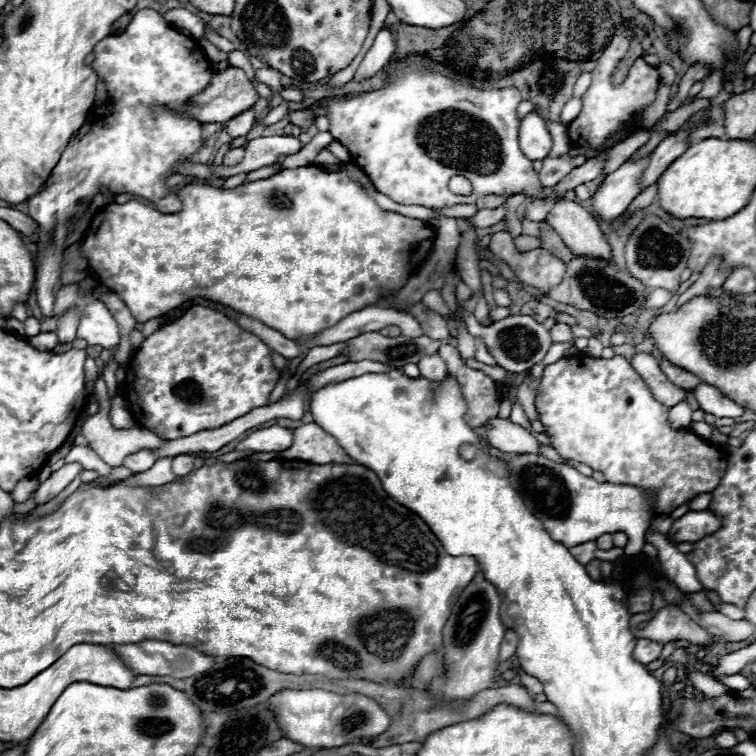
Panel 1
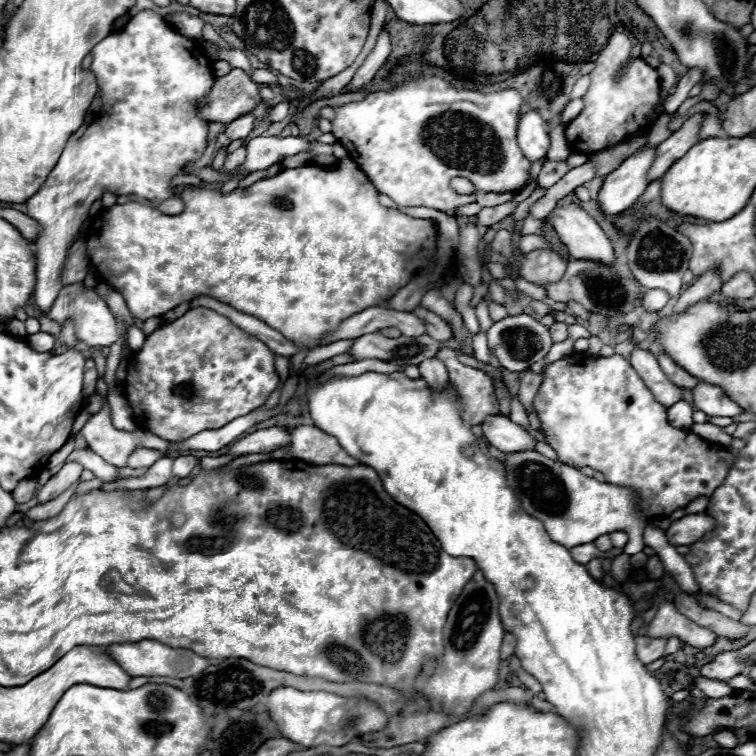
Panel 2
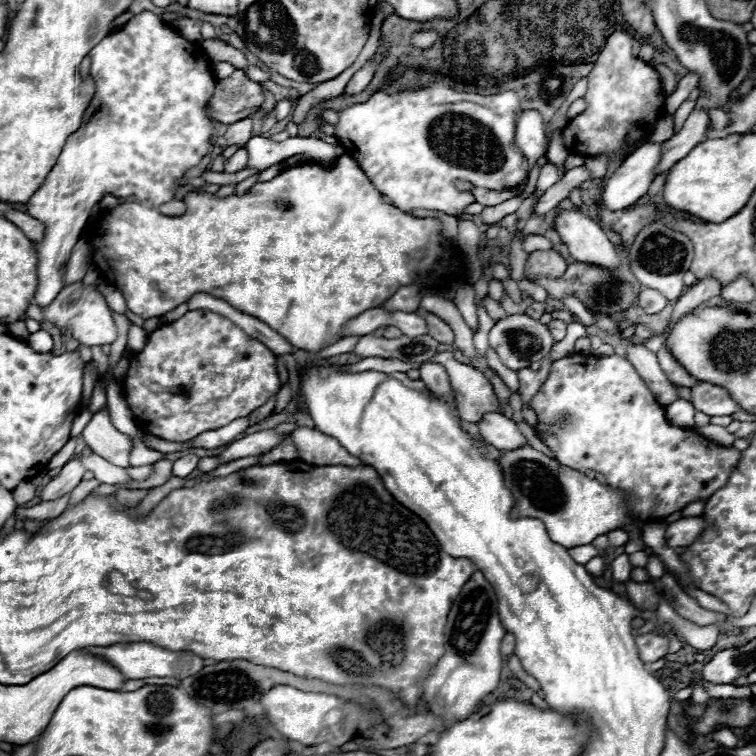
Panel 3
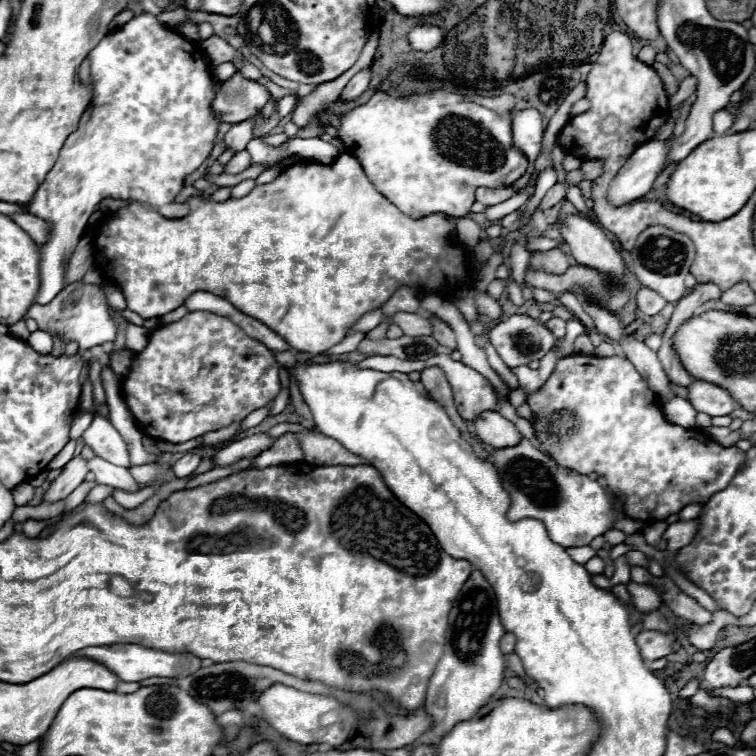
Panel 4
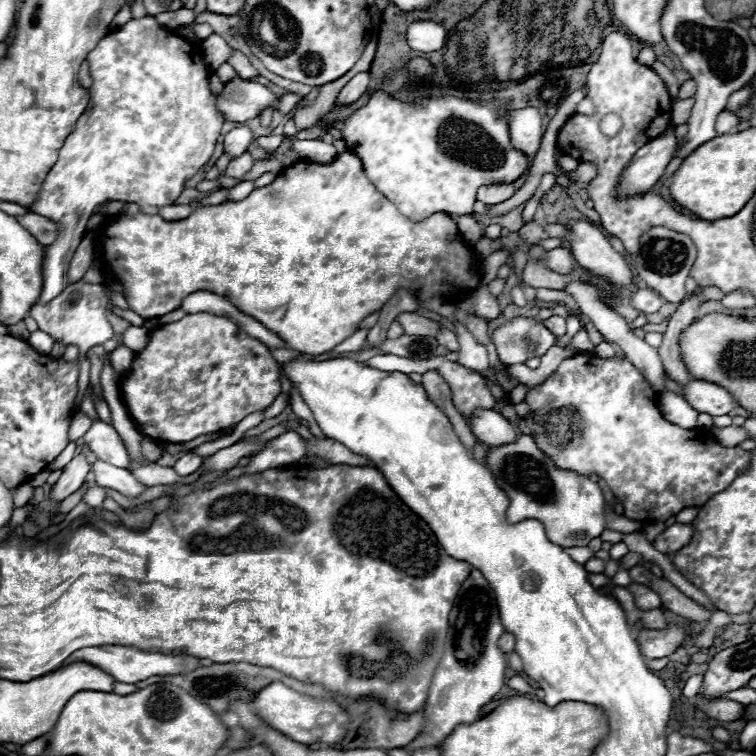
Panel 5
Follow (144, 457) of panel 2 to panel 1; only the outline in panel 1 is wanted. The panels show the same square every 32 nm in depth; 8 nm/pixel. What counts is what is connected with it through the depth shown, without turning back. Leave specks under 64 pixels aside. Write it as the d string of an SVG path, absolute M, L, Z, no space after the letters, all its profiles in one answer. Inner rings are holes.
M138 450L134 454L130 454L126 460L124 460L124 466L130 468L132 472L144 472L148 468L152 468L152 464L156 462L156 454L152 450Z

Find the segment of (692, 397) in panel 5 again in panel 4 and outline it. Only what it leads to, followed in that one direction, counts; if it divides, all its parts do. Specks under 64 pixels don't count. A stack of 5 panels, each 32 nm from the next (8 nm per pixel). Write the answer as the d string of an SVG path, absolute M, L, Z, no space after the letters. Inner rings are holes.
M694 380L688 386L688 402L708 416L728 416L736 408L728 390L702 380Z

